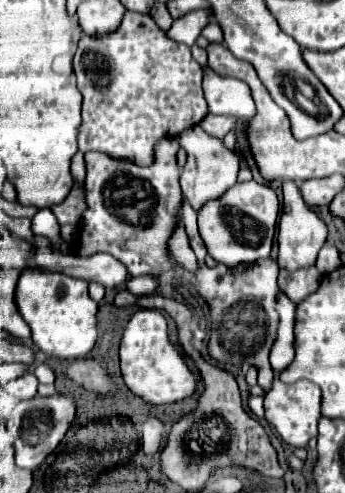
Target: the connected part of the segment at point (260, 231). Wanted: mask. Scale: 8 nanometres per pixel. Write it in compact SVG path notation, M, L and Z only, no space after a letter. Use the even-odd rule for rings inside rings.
M255 180L237 182L223 196L205 202L197 210L199 234L207 246L209 256L215 262L223 262L225 266L255 262L259 258L267 258L271 252L277 214L279 214L277 194L267 184L259 184Z

